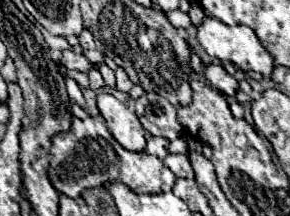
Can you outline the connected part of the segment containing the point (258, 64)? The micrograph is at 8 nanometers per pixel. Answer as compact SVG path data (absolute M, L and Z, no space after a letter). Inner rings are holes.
M205 17L203 23L197 25L197 41L211 57L229 61L243 71L259 71L263 77L269 77L273 71L273 59L269 57L269 53L265 53L263 45L257 41L257 35L253 33L253 29L249 29L245 25L225 25L217 17Z

